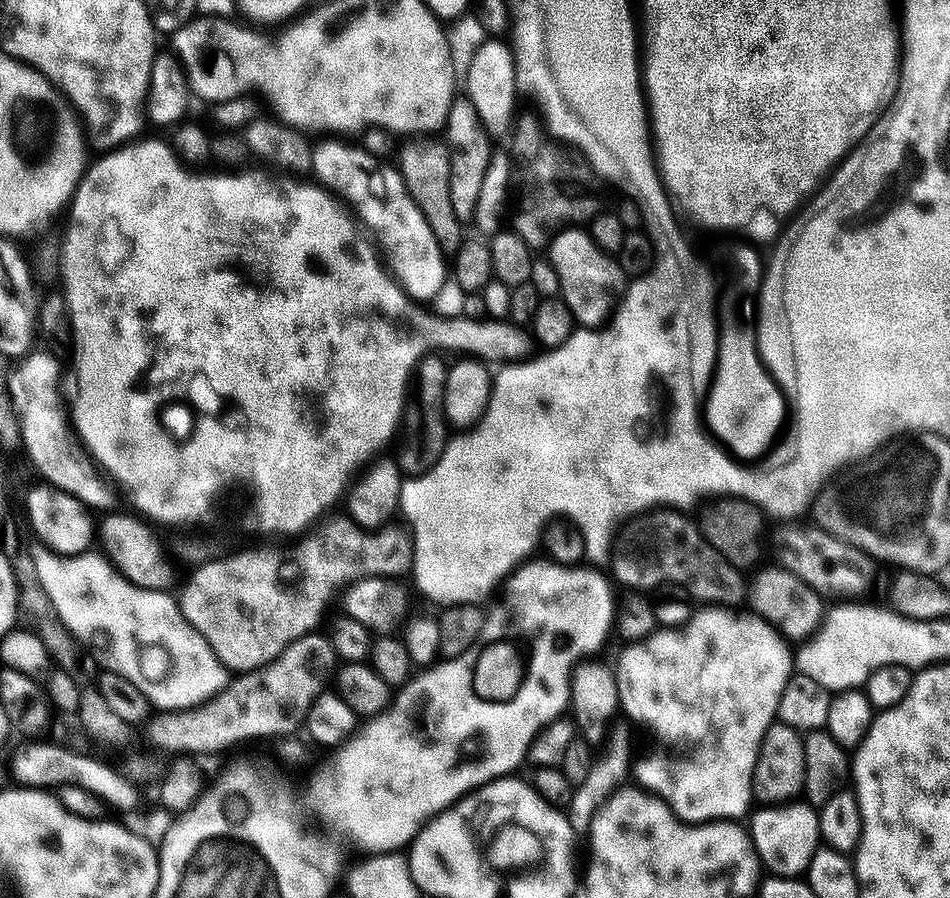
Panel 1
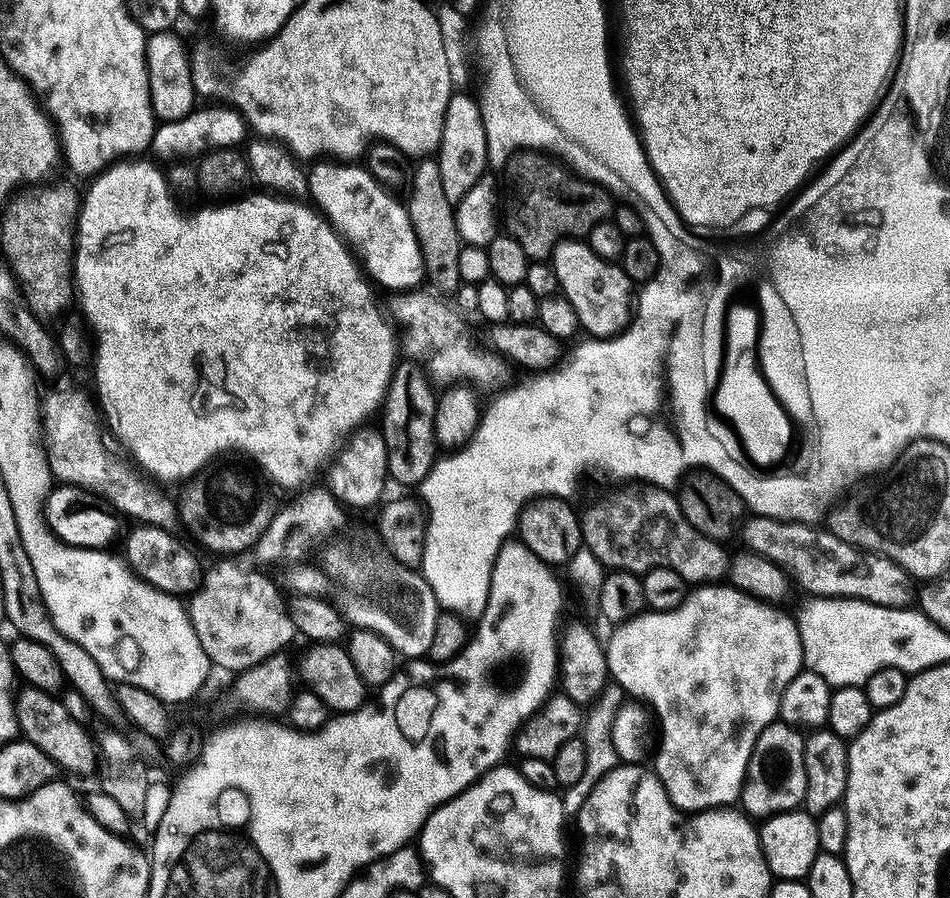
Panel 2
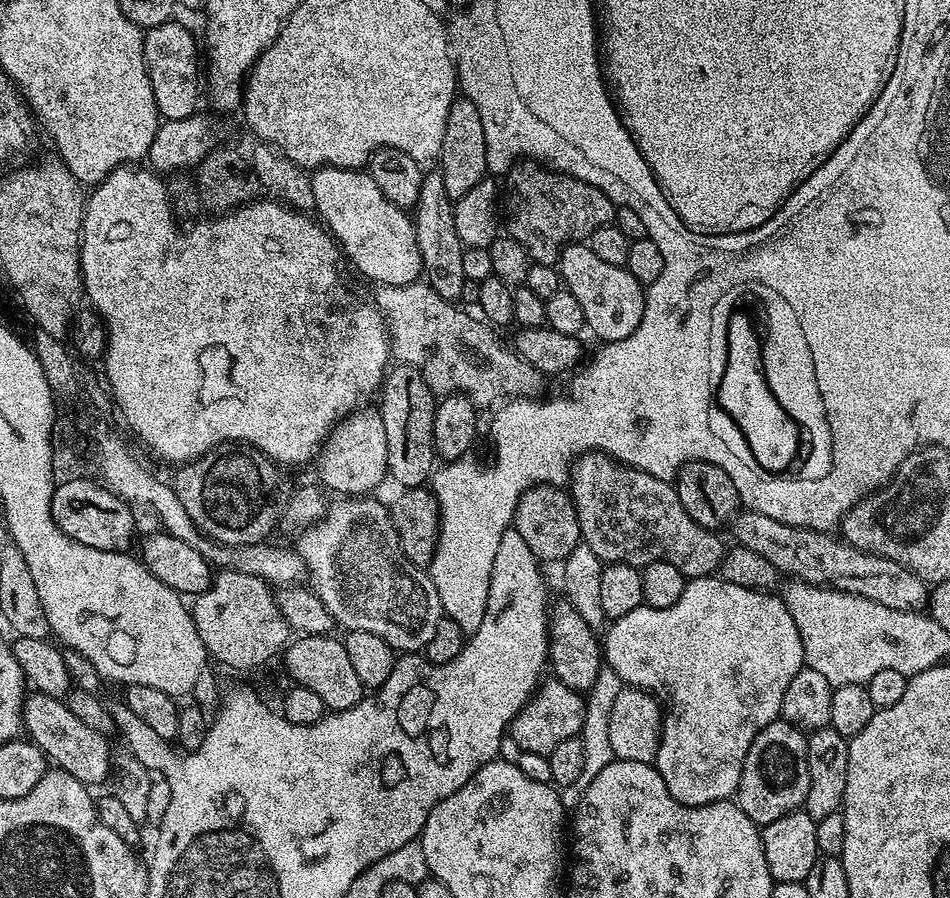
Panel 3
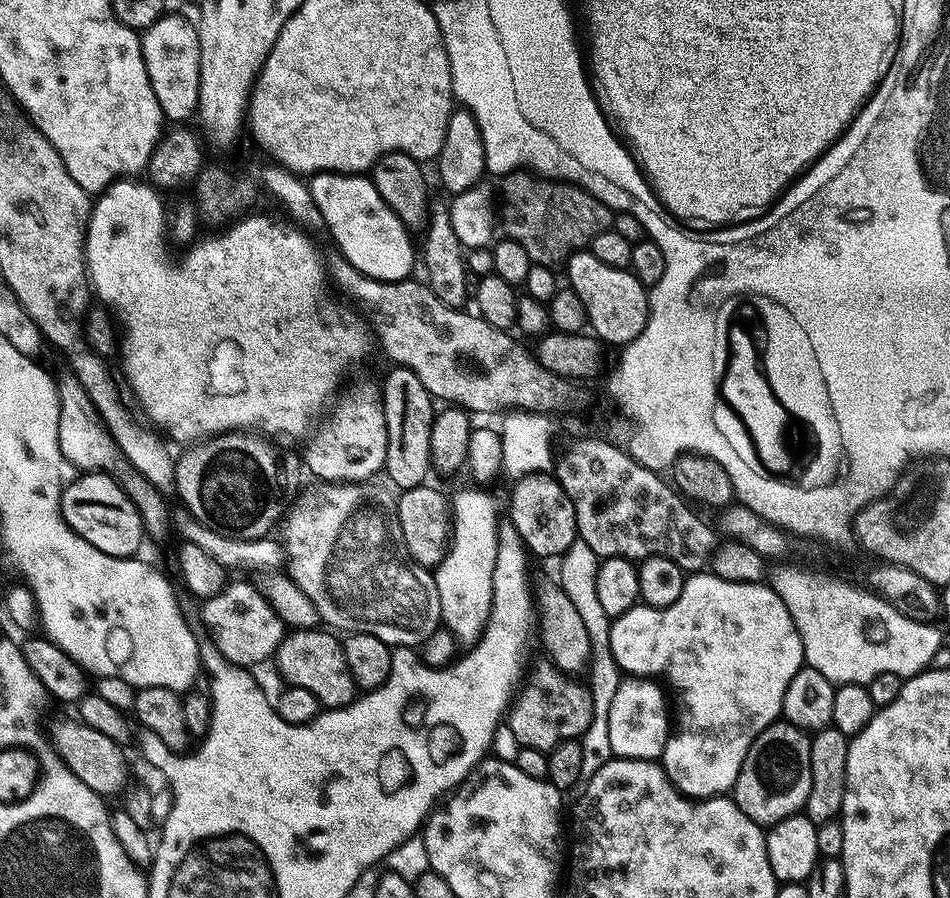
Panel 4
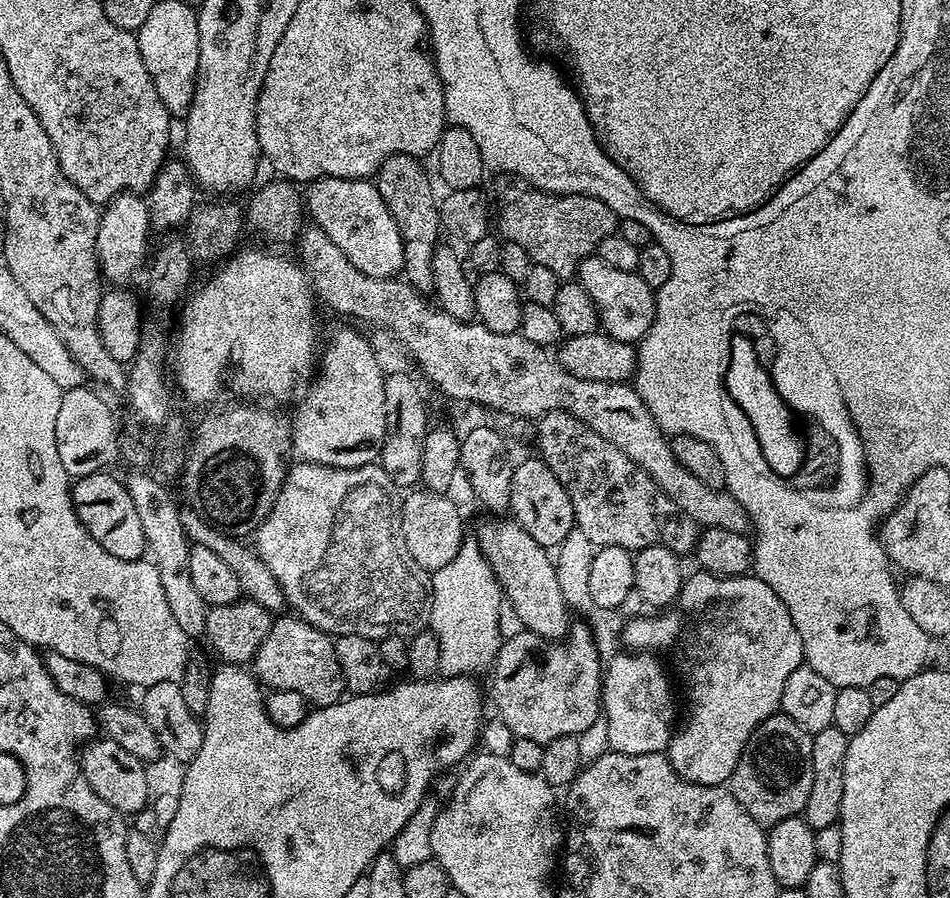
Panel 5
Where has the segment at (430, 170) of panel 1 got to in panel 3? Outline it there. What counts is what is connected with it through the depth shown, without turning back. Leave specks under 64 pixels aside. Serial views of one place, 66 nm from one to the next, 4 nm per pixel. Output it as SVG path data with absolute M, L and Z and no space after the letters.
M438 170L425 171L423 178L422 190L418 194L418 202L414 209L416 245L420 251L422 276L443 300L456 302L464 292L466 281L462 274L462 254L465 245L455 230L454 202L446 194L446 182L442 182L442 174Z

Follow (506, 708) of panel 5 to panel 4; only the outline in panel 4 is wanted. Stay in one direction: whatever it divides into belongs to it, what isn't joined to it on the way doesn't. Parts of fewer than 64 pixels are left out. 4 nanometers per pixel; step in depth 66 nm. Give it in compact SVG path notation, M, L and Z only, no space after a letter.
M555 666L547 667L534 669L528 681L519 685L506 713L506 724L508 720L508 728L519 747L549 753L563 740L575 740L584 735L592 717L592 692L587 683L580 681L579 684L575 675Z

